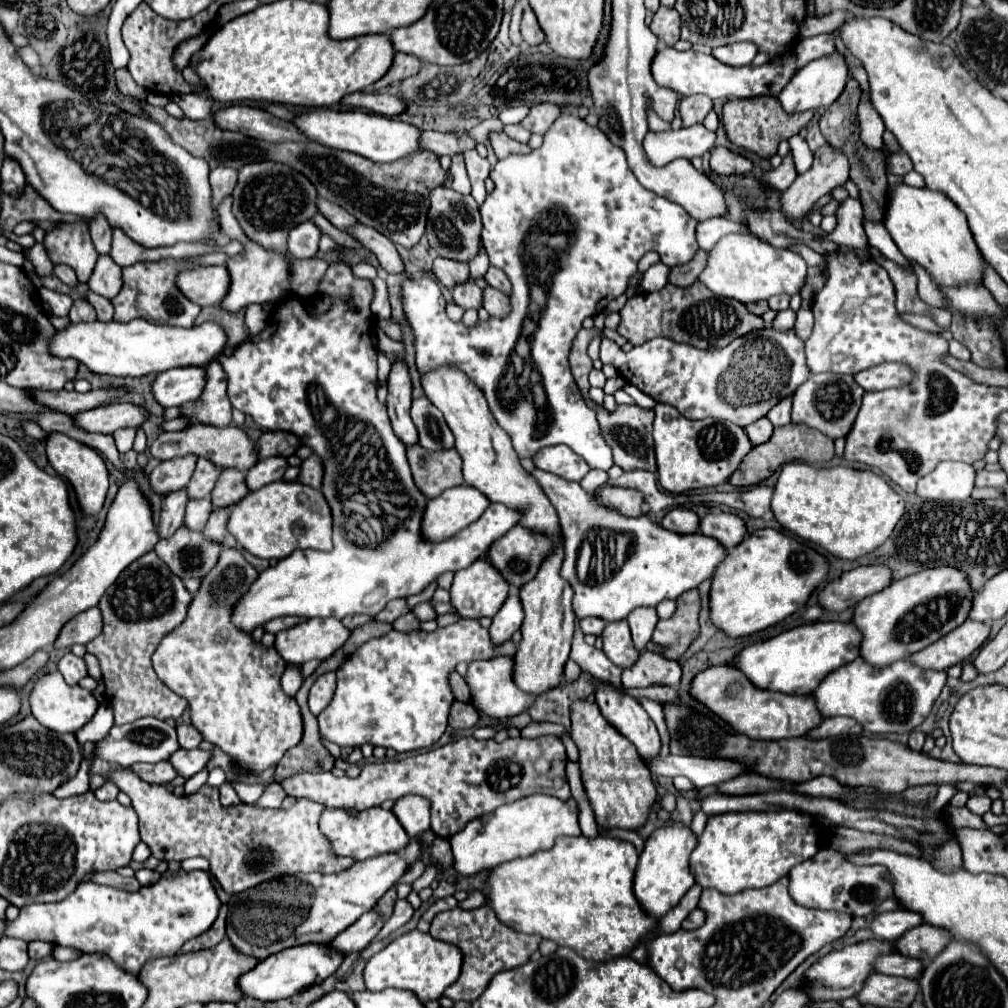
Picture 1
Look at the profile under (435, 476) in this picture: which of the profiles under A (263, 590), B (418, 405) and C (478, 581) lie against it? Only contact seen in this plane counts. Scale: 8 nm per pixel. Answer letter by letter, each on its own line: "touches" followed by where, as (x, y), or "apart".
A: touches (412, 475)
B: touches (433, 452)
C: apart

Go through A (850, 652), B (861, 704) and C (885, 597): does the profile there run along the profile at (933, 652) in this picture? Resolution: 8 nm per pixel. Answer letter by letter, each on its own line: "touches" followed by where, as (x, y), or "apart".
A: apart
B: touches (923, 668)
C: touches (938, 639)

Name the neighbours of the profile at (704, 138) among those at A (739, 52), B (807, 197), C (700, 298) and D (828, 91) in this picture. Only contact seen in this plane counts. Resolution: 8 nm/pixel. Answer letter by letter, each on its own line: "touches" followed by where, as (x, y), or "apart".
A: apart
B: apart
C: apart
D: apart

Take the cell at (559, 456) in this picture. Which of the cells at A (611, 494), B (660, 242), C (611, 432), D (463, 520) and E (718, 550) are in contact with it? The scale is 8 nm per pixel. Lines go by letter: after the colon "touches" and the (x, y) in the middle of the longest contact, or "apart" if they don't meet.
A: apart
B: touches (570, 448)
C: apart
D: apart
E: touches (558, 475)

